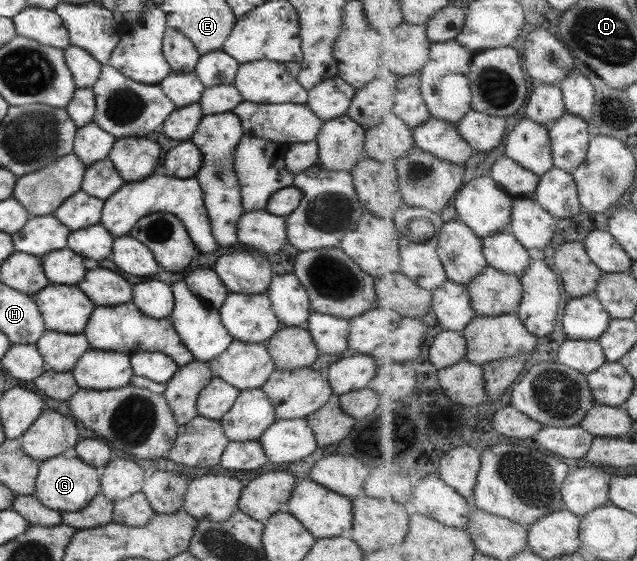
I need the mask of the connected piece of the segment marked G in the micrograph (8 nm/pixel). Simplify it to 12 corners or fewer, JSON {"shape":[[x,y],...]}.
{"shape":[[61,455],[40,461],[32,494],[77,512],[100,492],[100,470]]}

